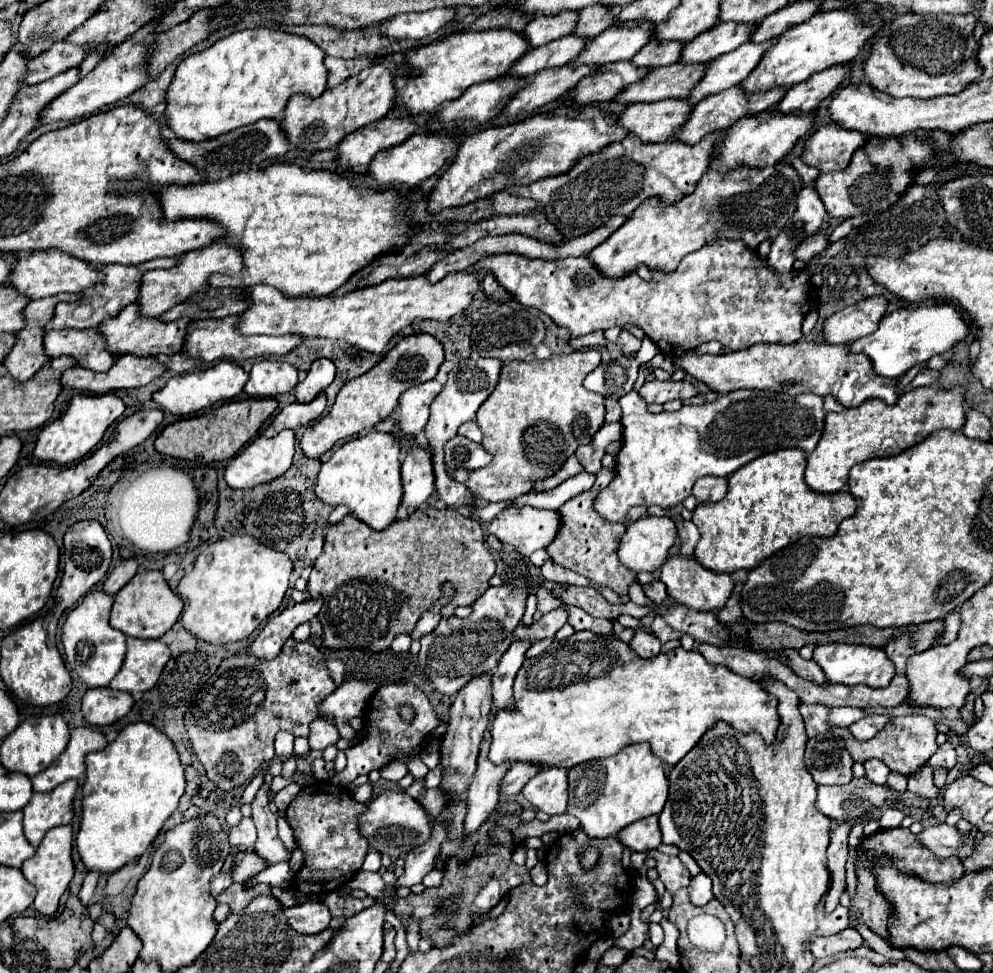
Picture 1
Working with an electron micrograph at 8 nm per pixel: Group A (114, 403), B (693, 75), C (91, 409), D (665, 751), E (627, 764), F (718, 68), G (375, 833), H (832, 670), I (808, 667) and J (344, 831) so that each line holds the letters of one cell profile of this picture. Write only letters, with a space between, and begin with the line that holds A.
A C
B
D
E
F
G
H
I
J

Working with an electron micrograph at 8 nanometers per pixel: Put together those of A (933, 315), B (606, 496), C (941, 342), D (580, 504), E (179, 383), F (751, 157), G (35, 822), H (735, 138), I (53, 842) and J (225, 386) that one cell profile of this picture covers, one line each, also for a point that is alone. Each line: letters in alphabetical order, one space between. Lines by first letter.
A C
B
D
E J
F H
G
I

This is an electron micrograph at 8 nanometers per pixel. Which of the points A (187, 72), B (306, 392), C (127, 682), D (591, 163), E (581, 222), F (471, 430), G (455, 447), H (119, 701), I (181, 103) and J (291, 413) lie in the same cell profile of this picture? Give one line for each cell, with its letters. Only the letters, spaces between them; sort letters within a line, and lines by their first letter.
A I
B
C
D E
F
G
H
J

